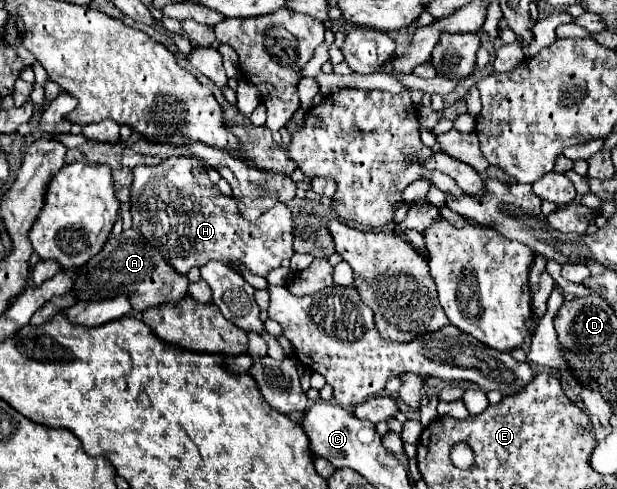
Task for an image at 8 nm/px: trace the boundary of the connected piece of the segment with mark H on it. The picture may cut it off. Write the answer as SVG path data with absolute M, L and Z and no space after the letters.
M172 156L158 166L136 166L132 168L134 180L130 186L130 214L132 226L142 232L152 248L178 272L188 274L190 268L202 268L210 260L220 260L232 270L236 264L246 266L252 274L266 276L270 270L278 268L284 258L292 258L292 214L286 204L276 204L272 210L264 212L256 222L244 222L236 210L236 200L232 196L220 194L208 178L204 164L198 158Z

